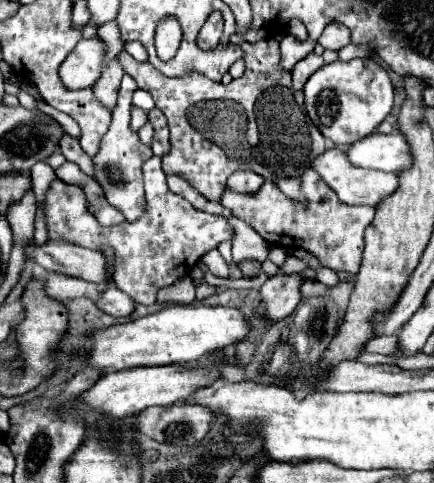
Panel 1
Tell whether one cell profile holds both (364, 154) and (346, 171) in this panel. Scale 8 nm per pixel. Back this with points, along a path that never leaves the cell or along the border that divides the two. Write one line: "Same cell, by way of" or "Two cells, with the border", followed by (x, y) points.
Two cells, with the border (346, 148), (348, 158), (352, 164), (362, 168), (376, 169), (399, 175)

